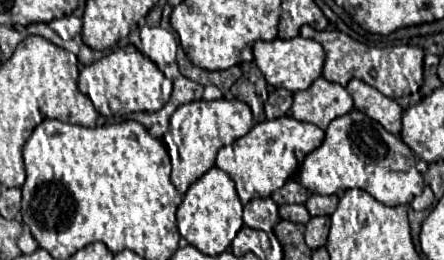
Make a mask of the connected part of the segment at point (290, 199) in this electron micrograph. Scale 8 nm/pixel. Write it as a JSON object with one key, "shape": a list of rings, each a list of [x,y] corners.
{"shape":[[[295,179],[287,181],[281,189],[277,189],[271,199],[277,203],[277,205],[285,205],[285,203],[305,203],[309,199],[309,191]]]}

